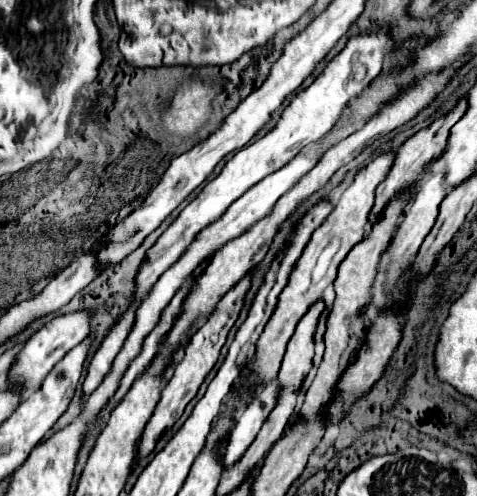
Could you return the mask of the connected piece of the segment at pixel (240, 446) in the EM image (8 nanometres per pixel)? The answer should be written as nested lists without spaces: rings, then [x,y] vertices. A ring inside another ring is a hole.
[[[271,381],[261,395],[237,417],[237,425],[227,441],[225,447],[225,457],[223,457],[223,469],[229,469],[231,465],[235,465],[235,461],[239,461],[239,457],[243,457],[243,453],[249,449],[249,445],[255,441],[263,421],[267,419],[267,415],[271,413],[271,409],[275,407],[275,397],[279,395],[277,383]]]

